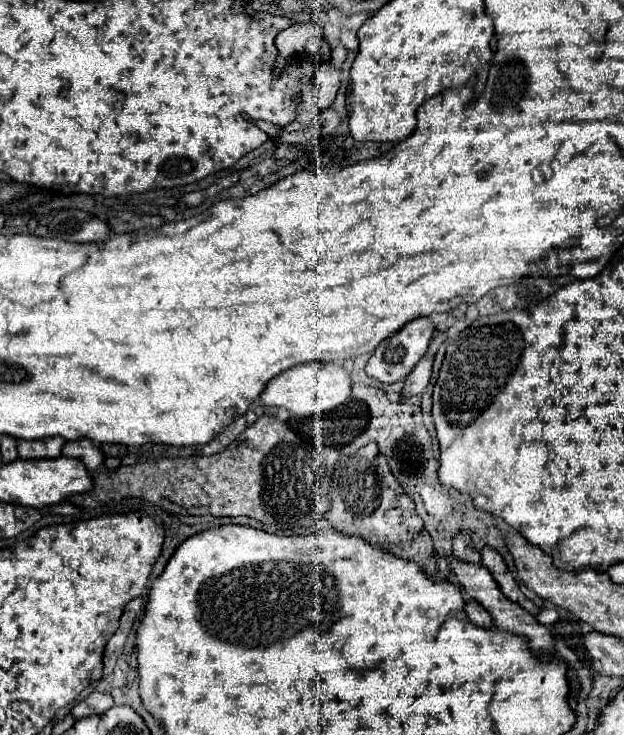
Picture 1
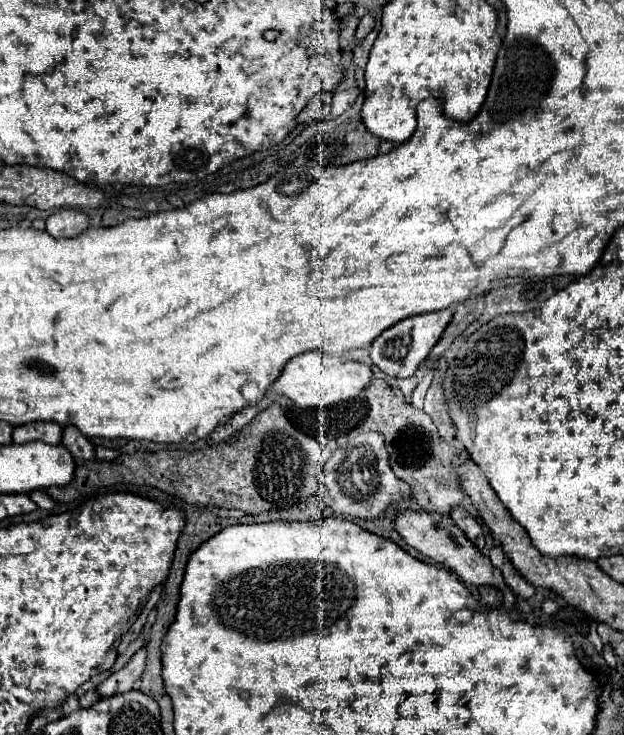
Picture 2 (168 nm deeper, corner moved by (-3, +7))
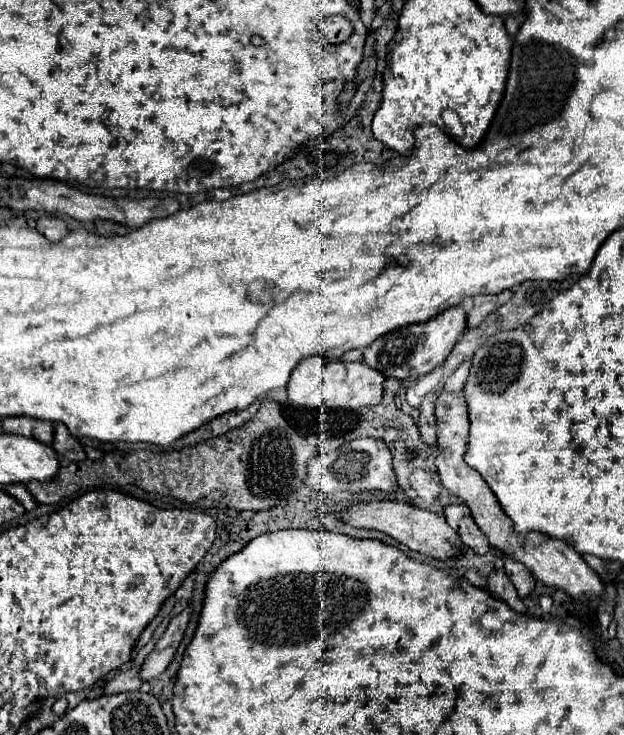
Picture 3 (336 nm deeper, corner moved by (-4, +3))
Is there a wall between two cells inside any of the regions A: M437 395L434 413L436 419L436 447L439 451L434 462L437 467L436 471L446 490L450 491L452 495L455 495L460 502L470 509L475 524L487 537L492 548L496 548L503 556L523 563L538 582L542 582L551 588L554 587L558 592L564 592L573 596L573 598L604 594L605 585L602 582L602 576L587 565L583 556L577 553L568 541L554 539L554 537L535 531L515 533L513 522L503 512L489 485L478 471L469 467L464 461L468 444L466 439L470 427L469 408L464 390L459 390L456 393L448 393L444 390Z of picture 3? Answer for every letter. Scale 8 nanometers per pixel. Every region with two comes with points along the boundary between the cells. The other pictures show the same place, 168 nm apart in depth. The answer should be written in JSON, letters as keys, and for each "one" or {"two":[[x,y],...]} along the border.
{"A":"one"}

